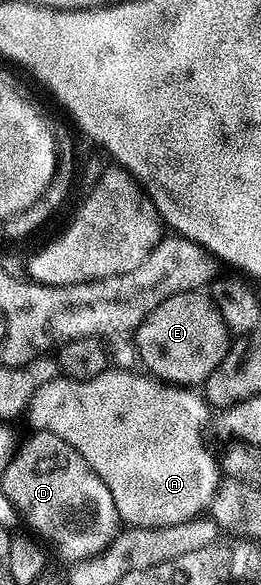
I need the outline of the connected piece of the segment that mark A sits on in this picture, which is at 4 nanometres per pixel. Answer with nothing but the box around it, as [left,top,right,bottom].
[28,367,220,528]

